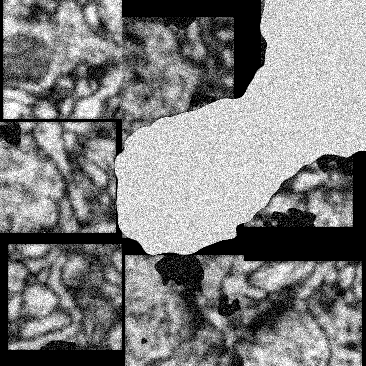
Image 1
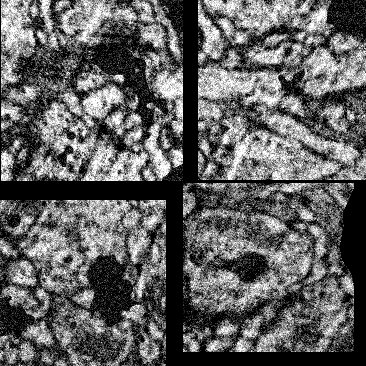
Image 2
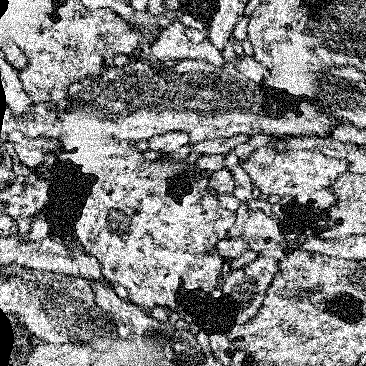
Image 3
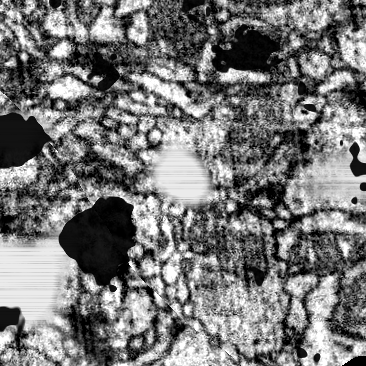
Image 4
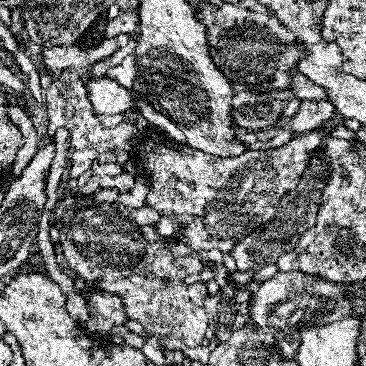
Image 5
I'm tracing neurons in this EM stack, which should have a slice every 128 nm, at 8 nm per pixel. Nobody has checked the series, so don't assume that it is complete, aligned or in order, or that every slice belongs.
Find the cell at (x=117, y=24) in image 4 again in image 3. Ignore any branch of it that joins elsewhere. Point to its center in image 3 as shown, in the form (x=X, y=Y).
(x=231, y=9)

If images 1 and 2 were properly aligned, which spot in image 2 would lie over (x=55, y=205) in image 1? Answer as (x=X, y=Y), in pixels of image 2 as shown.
(x=127, y=207)

